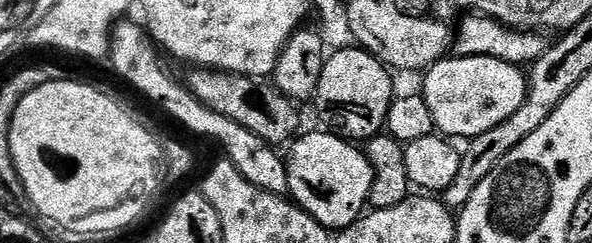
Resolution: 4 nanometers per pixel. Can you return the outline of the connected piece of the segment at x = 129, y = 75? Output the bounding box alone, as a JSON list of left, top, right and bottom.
[109,17,289,196]

